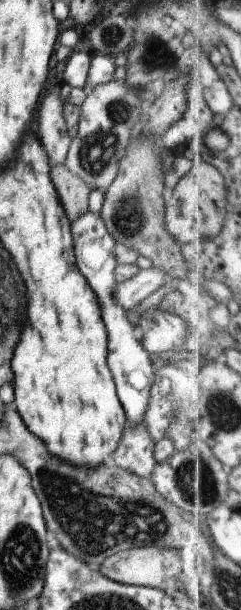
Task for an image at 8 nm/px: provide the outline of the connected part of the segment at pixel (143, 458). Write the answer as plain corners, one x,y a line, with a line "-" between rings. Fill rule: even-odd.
145,423
129,427
122,435
118,451
114,451
111,463
130,471
142,479
151,479
157,462
154,458
155,443
146,431

